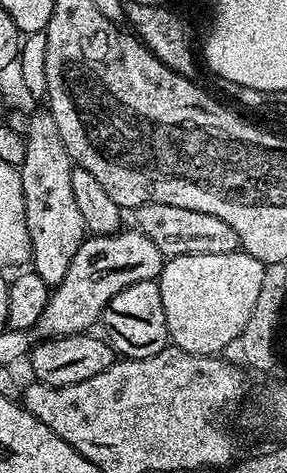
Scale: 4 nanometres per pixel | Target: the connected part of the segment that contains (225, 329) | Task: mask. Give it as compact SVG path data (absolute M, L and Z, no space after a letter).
M235 252L220 256L176 256L166 258L156 279L160 288L160 300L164 300L164 316L168 324L170 342L189 354L218 356L225 346L241 339L244 324L252 316L252 307L260 296L260 284L264 281L266 266L251 254Z

